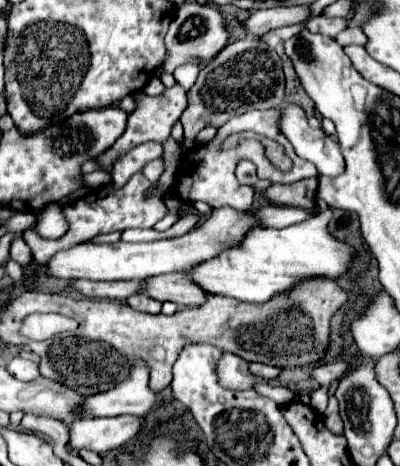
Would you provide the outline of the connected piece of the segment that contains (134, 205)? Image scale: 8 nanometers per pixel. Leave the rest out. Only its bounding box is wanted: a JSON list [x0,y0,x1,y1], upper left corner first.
[23,173,167,267]

